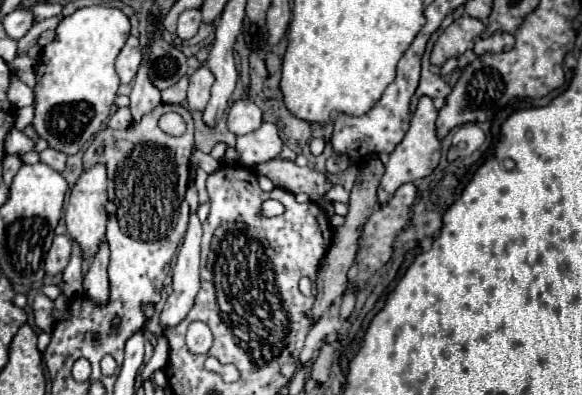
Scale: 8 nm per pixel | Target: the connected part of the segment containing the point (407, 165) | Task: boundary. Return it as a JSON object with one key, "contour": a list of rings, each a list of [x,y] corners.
{"contour":[[[421,96],[405,138],[397,144],[397,148],[393,150],[393,154],[389,156],[389,162],[385,166],[385,174],[383,174],[383,180],[379,186],[379,204],[385,204],[389,198],[393,198],[395,190],[401,184],[425,178],[437,168],[439,158],[441,158],[441,142],[435,136],[435,120],[437,120],[437,110],[433,106],[433,100],[429,96]]]}

